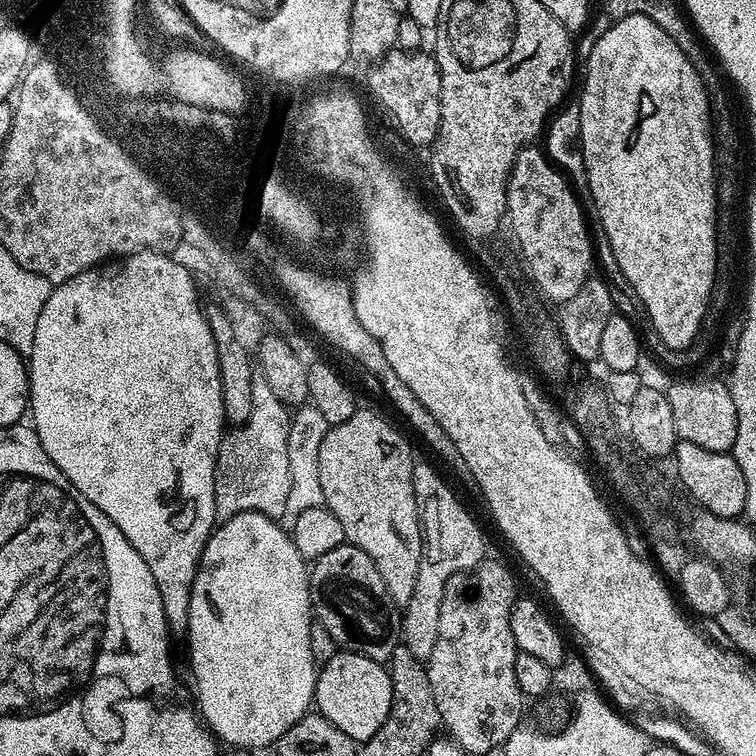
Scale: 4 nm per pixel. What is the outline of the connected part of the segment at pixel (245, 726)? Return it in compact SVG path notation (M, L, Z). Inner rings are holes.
M243 512L234 518L223 521L219 526L212 529L212 535L209 536L200 555L200 566L196 569L196 577L192 583L186 639L188 639L188 656L192 659L192 676L196 679L196 700L200 703L198 712L203 723L225 745L227 745L226 743L233 744L236 748L271 749L276 740L282 738L282 734L286 734L286 730L290 730L290 726L294 726L294 722L298 722L298 718L308 715L316 699L318 666L314 662L314 654L310 654L310 630L314 623L312 595L308 589L310 568L298 554L291 535L285 529L283 532L279 528L280 526L277 521L270 519L269 516L263 516L257 512Z

